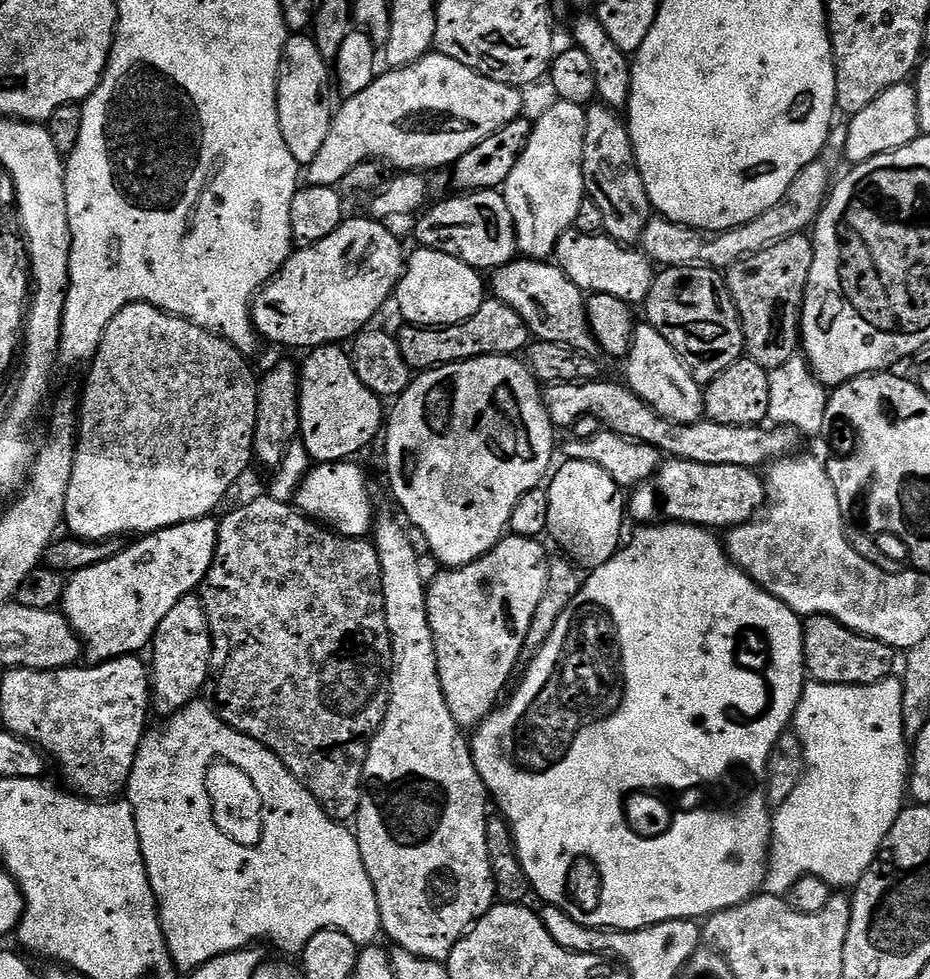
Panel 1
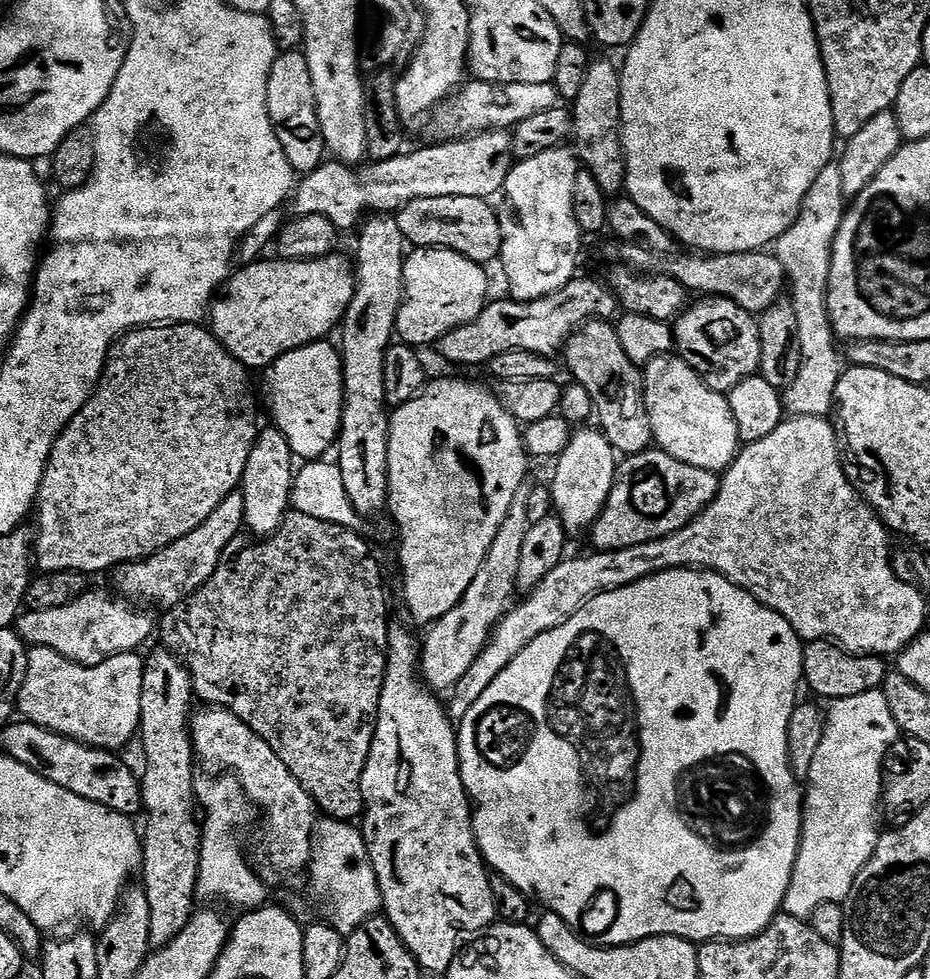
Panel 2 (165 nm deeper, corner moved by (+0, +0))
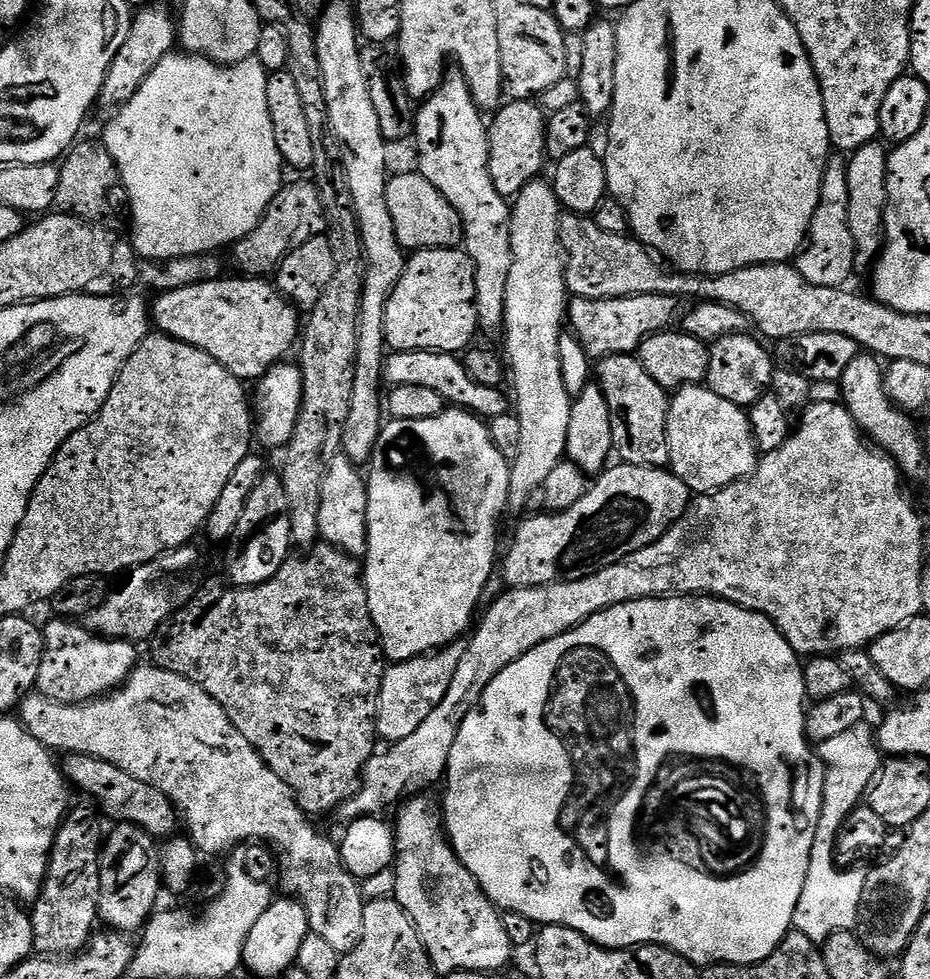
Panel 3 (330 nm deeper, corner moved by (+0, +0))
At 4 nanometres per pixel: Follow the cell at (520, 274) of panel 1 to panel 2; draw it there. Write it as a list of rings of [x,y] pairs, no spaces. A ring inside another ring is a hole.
[[[589,320],[579,334],[573,334],[562,349],[562,357],[568,363],[572,371],[571,379],[582,385],[590,394],[590,398],[596,407],[595,415],[600,416],[599,431],[612,443],[613,448],[621,457],[636,456],[640,452],[649,451],[653,447],[654,437],[650,418],[646,410],[646,398],[644,397],[644,374],[641,365],[630,362],[626,358],[626,350],[622,350],[622,342],[618,342],[618,334],[615,327],[606,320]]]

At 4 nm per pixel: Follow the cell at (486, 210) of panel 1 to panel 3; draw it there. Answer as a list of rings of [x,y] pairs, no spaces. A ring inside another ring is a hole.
[[[418,170],[400,172],[391,177],[386,186],[386,206],[390,206],[390,219],[394,222],[394,234],[398,234],[401,248],[421,252],[424,248],[460,248],[464,242],[464,223],[446,202],[446,198]]]

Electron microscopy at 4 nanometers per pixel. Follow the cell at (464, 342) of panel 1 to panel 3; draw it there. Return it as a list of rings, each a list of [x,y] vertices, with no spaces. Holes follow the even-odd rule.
[[[638,294],[619,296],[613,300],[572,296],[566,304],[566,320],[571,335],[577,336],[593,361],[605,360],[608,356],[627,356],[639,353],[640,344],[647,336],[662,332],[677,323],[677,297],[662,294]]]

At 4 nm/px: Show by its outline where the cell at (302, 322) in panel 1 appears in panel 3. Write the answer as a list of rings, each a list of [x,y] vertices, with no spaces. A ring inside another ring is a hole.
[[[264,278],[228,279],[211,280],[159,293],[155,297],[156,305],[151,305],[150,320],[155,327],[156,324],[160,327],[157,329],[163,335],[178,338],[190,346],[198,346],[198,350],[206,350],[210,358],[218,358],[218,362],[222,362],[222,366],[226,366],[226,370],[230,370],[230,374],[234,374],[239,380],[256,382],[272,367],[281,363],[291,348],[293,351],[302,332],[302,318],[296,306],[280,293],[275,283]]]

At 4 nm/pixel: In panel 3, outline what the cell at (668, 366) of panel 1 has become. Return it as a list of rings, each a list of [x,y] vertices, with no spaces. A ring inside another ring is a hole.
[[[688,384],[684,388],[675,389],[668,406],[668,459],[670,471],[694,494],[717,492],[741,480],[744,476],[751,476],[756,471],[758,463],[758,449],[756,439],[752,436],[748,413],[739,408],[734,402],[726,402],[726,398],[718,398],[707,386]]]

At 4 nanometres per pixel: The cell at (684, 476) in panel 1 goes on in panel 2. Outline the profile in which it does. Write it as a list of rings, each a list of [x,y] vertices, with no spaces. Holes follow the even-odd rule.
[[[659,450],[640,452],[619,461],[616,470],[616,481],[610,490],[610,498],[604,503],[602,514],[590,529],[593,549],[596,552],[617,552],[630,546],[638,546],[642,542],[654,542],[682,530],[694,518],[701,516],[714,502],[720,489],[721,477],[710,470],[698,470],[698,466],[686,466],[686,462],[678,462],[678,458],[670,458],[670,454]]]

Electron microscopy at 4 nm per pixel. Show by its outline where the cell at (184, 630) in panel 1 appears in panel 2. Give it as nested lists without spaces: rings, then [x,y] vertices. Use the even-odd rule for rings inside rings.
[[[159,650],[151,657],[147,657],[144,666],[144,677],[142,678],[142,718],[140,719],[140,730],[138,733],[138,744],[144,747],[144,772],[140,776],[140,789],[142,790],[142,798],[144,799],[144,812],[148,821],[142,824],[142,843],[144,846],[144,862],[142,865],[142,887],[146,894],[146,902],[150,902],[150,945],[153,949],[165,948],[170,942],[174,942],[174,938],[178,938],[178,934],[182,934],[182,930],[186,930],[186,926],[192,920],[194,913],[197,911],[196,903],[198,897],[196,895],[196,887],[198,886],[198,878],[200,877],[200,841],[202,839],[202,820],[198,815],[198,783],[196,784],[196,764],[198,765],[198,757],[196,749],[192,747],[192,729],[190,727],[190,717],[193,715],[192,700],[194,701],[194,693],[192,691],[192,676],[188,673],[187,663],[183,659],[180,660],[172,650]]]

